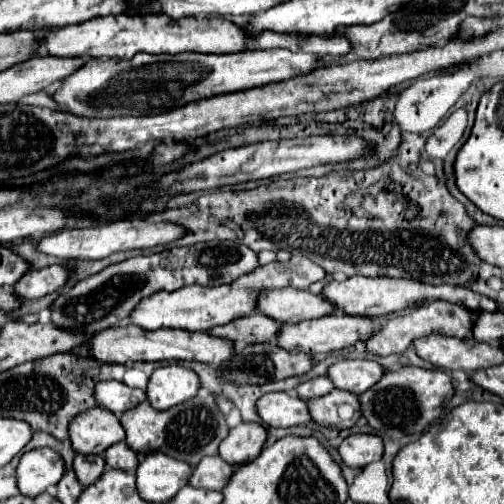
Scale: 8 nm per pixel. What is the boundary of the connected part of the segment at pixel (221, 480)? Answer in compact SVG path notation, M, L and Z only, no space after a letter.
M220 455L206 457L194 469L194 473L190 477L190 485L202 487L202 489L222 491L222 487L226 485L226 479L230 479L232 473L234 473L234 467L230 463L226 463Z

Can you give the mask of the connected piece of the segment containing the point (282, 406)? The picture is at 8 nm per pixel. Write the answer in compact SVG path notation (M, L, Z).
M286 391L266 393L264 397L260 397L258 413L262 421L272 427L294 427L312 421L308 401Z

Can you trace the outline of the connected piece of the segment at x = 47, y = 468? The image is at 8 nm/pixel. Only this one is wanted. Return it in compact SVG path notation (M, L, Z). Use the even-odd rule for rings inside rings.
M40 447L20 457L16 479L22 495L34 497L44 493L50 485L58 485L64 475L64 461L58 451Z

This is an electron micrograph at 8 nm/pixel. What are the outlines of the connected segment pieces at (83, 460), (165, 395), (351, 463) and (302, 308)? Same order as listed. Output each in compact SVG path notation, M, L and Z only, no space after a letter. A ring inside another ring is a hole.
M78 453L74 459L74 469L76 469L76 477L84 487L90 487L92 483L96 483L104 469L106 469L106 459L104 455L82 455Z
M166 365L152 373L146 395L154 409L164 411L196 397L198 389L200 379L192 369L182 365Z
M350 435L342 441L338 447L342 461L348 467L362 469L372 461L382 459L384 455L384 443L376 435Z
M274 289L262 291L258 299L258 311L270 315L278 323L300 323L306 319L320 319L322 315L336 313L338 309L320 295L312 295L300 289Z

